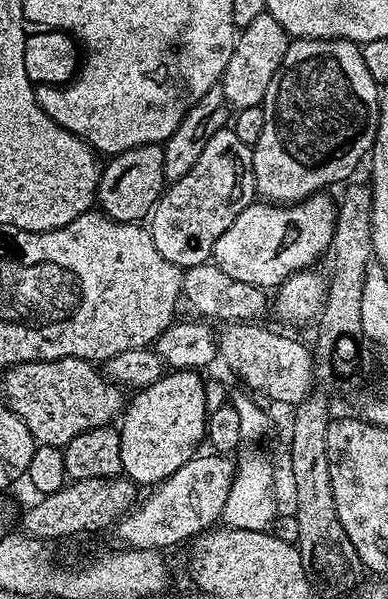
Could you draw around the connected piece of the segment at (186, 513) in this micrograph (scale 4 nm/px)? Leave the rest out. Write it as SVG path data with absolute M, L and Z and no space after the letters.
M206 452L197 454L172 473L115 526L122 545L130 549L164 550L179 542L190 541L220 521L230 484L236 474L236 461L228 455Z

